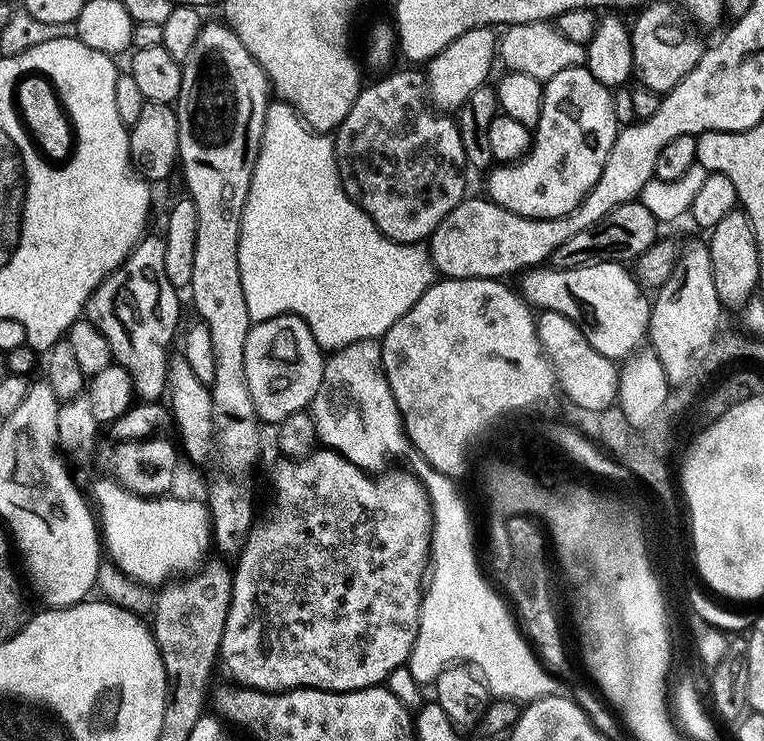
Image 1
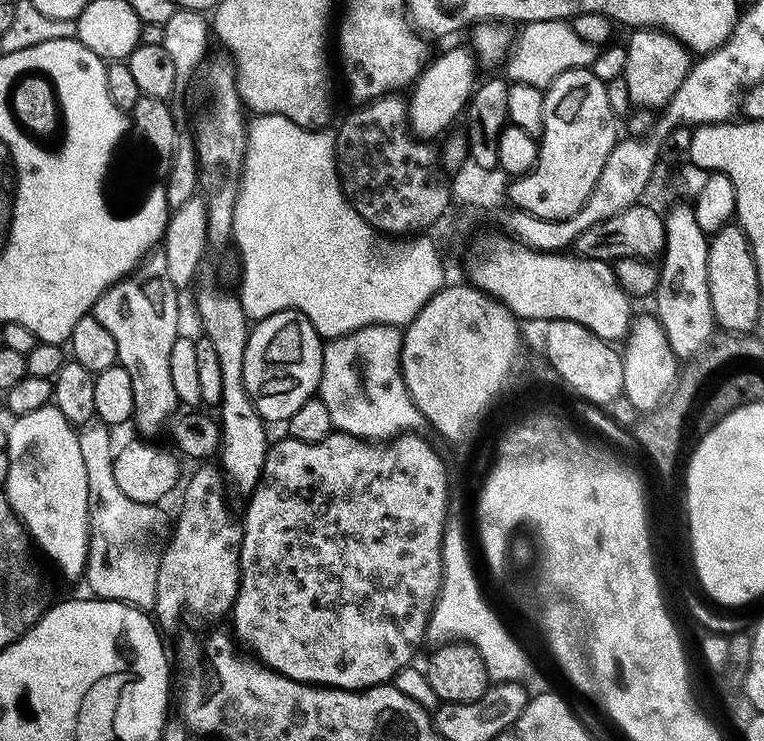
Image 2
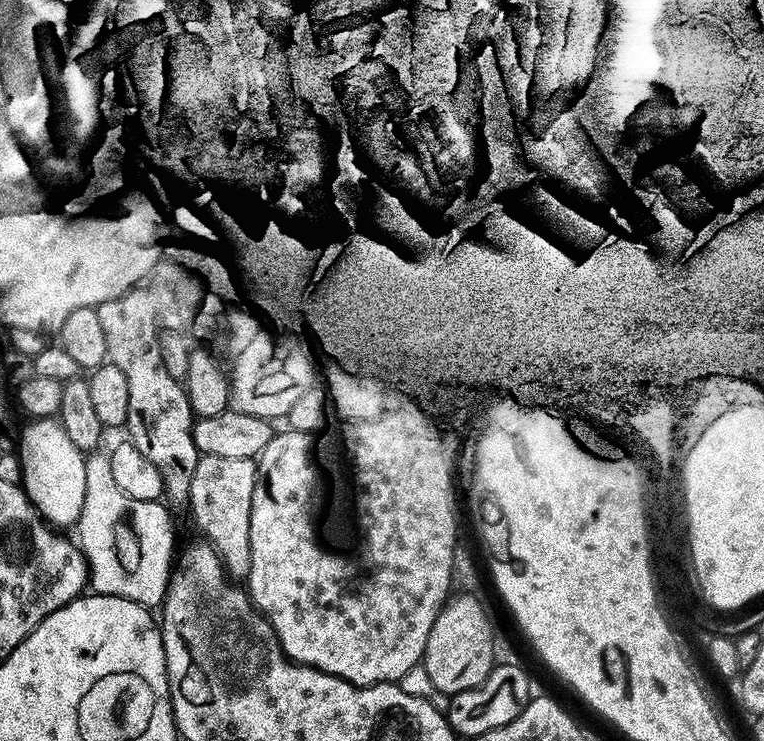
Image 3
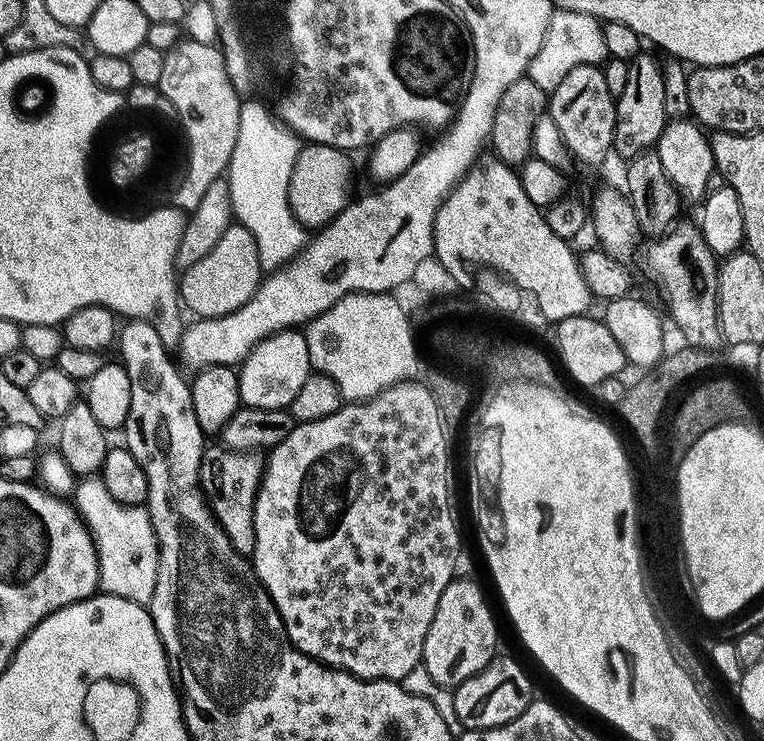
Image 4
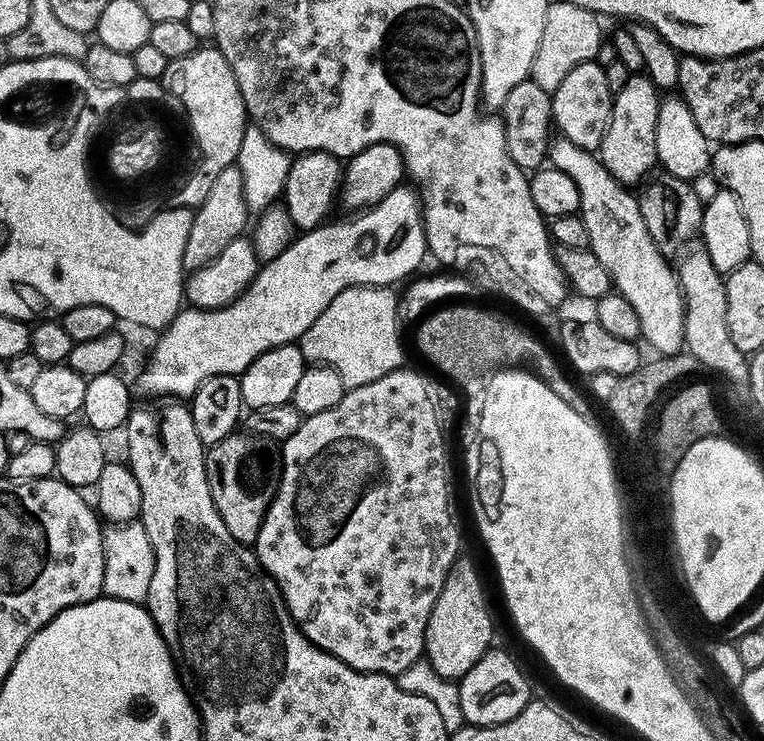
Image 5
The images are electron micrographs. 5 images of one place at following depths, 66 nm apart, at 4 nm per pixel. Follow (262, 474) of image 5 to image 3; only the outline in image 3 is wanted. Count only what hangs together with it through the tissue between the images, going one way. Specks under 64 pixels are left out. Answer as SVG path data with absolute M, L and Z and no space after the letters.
M220 450L210 453L209 456L208 453L201 455L190 478L186 508L192 511L192 520L200 527L199 535L215 548L220 555L220 561L224 563L224 571L232 578L247 577L250 570L250 502L254 498L255 481L255 459L226 458Z

